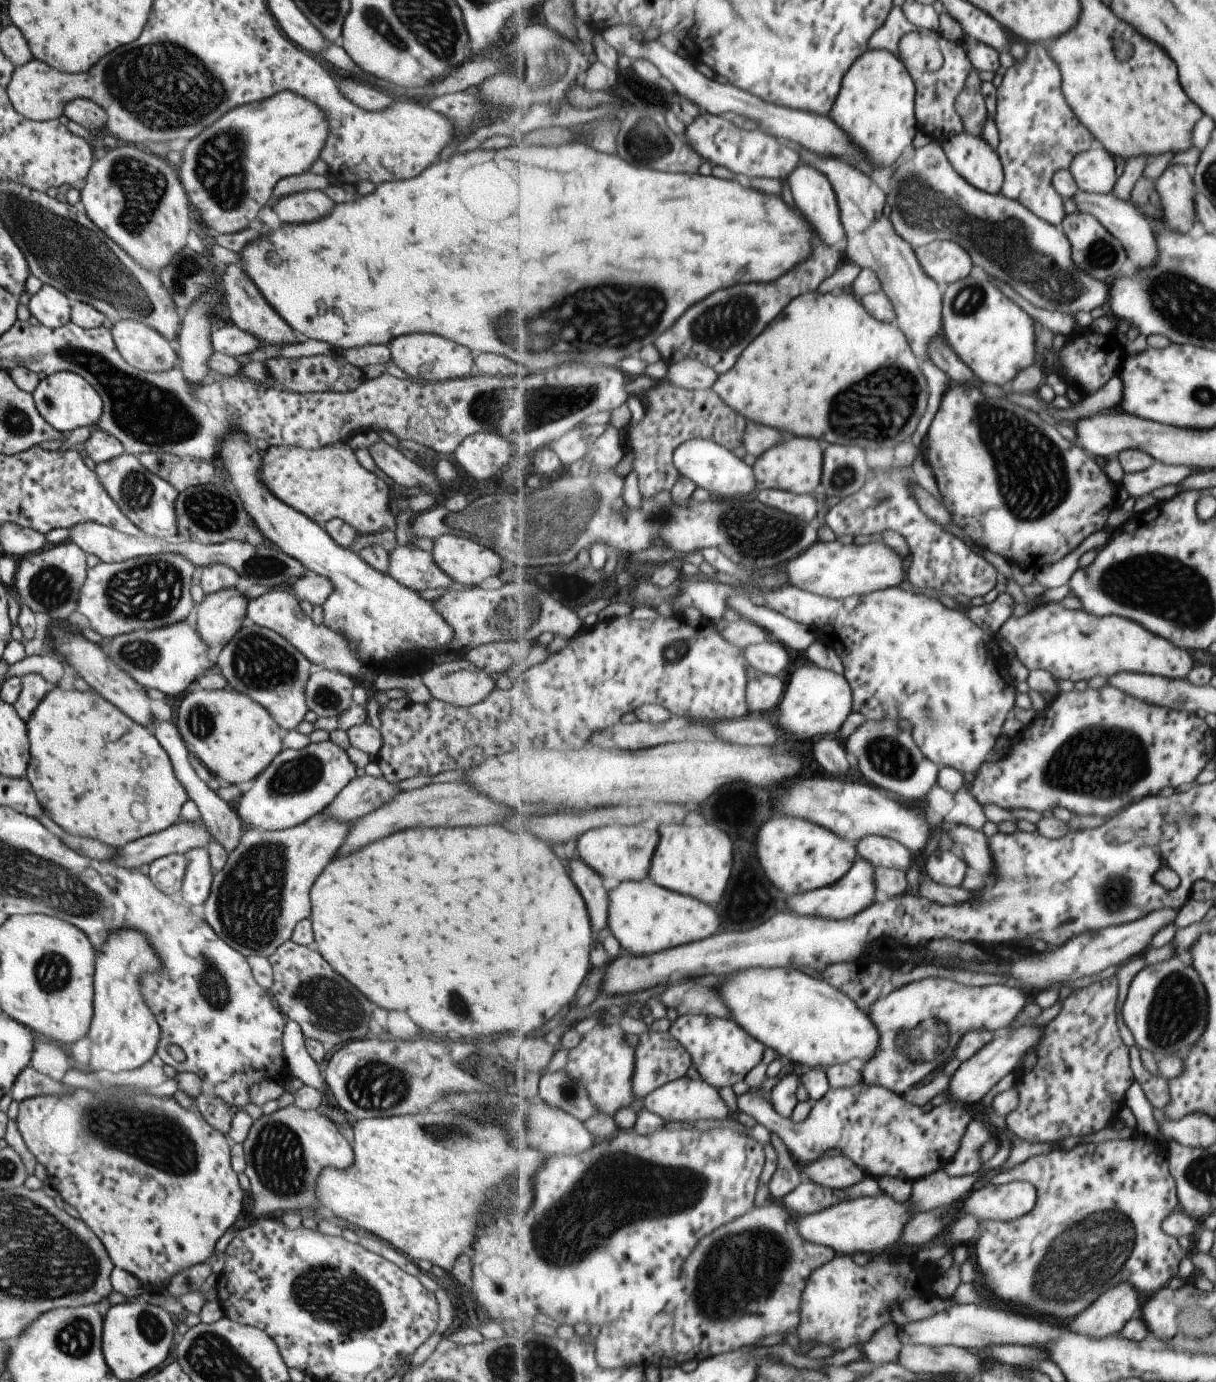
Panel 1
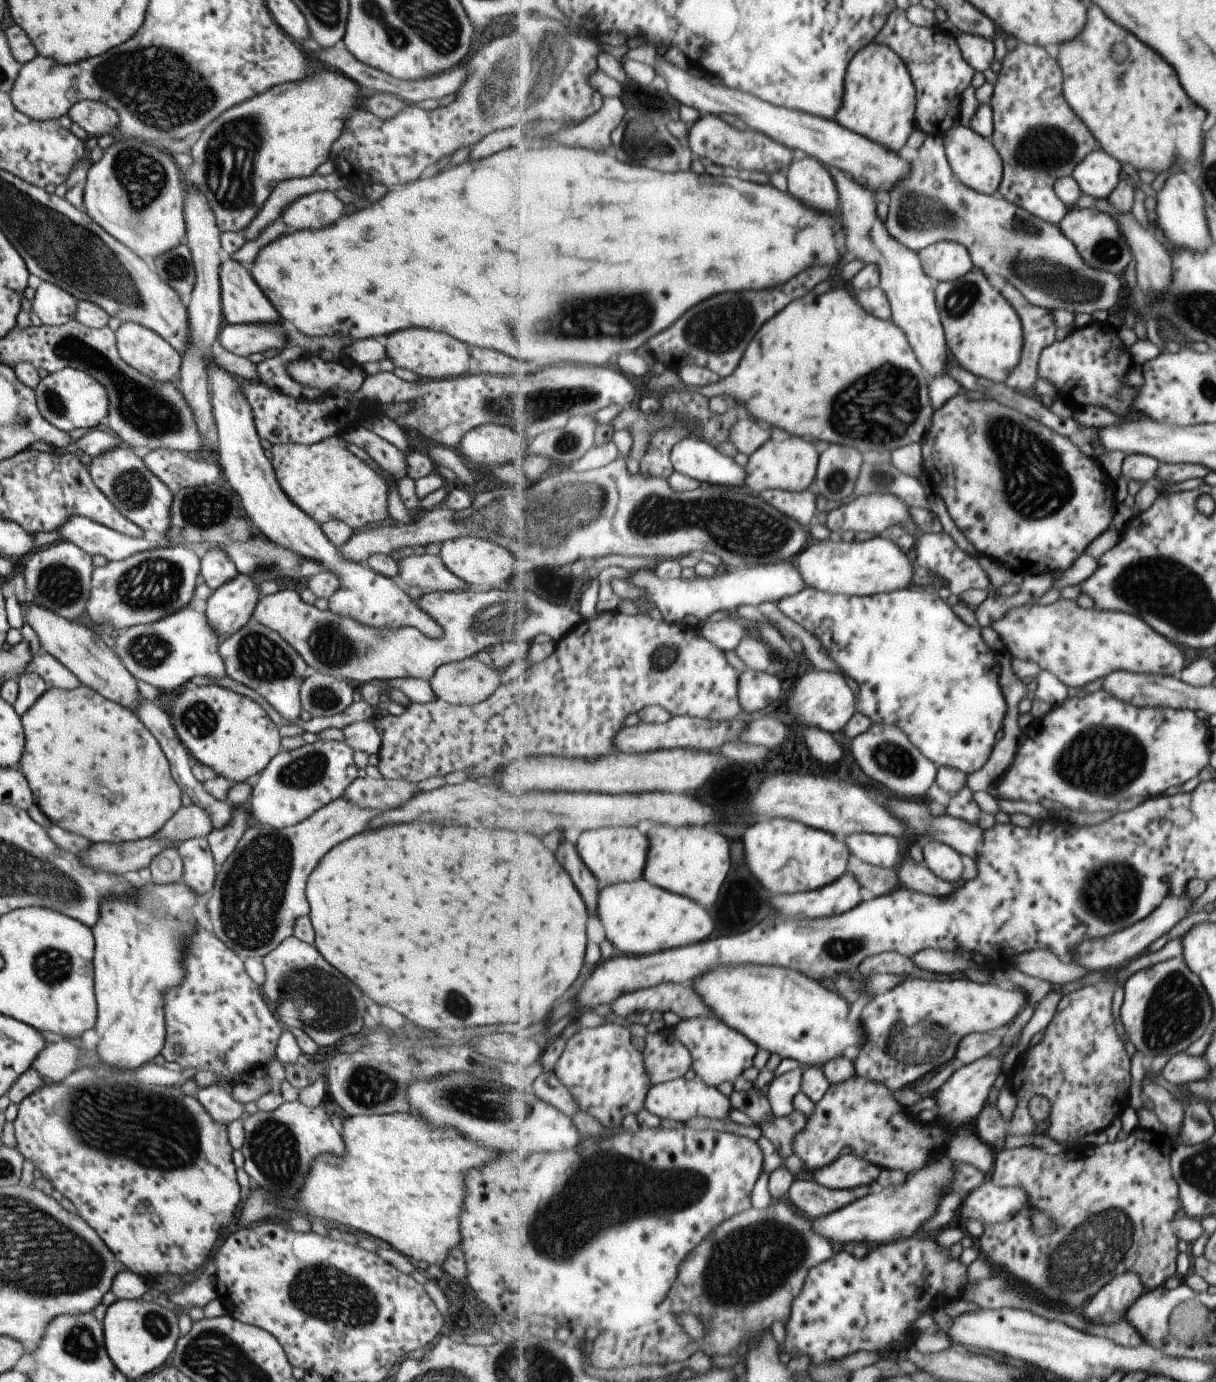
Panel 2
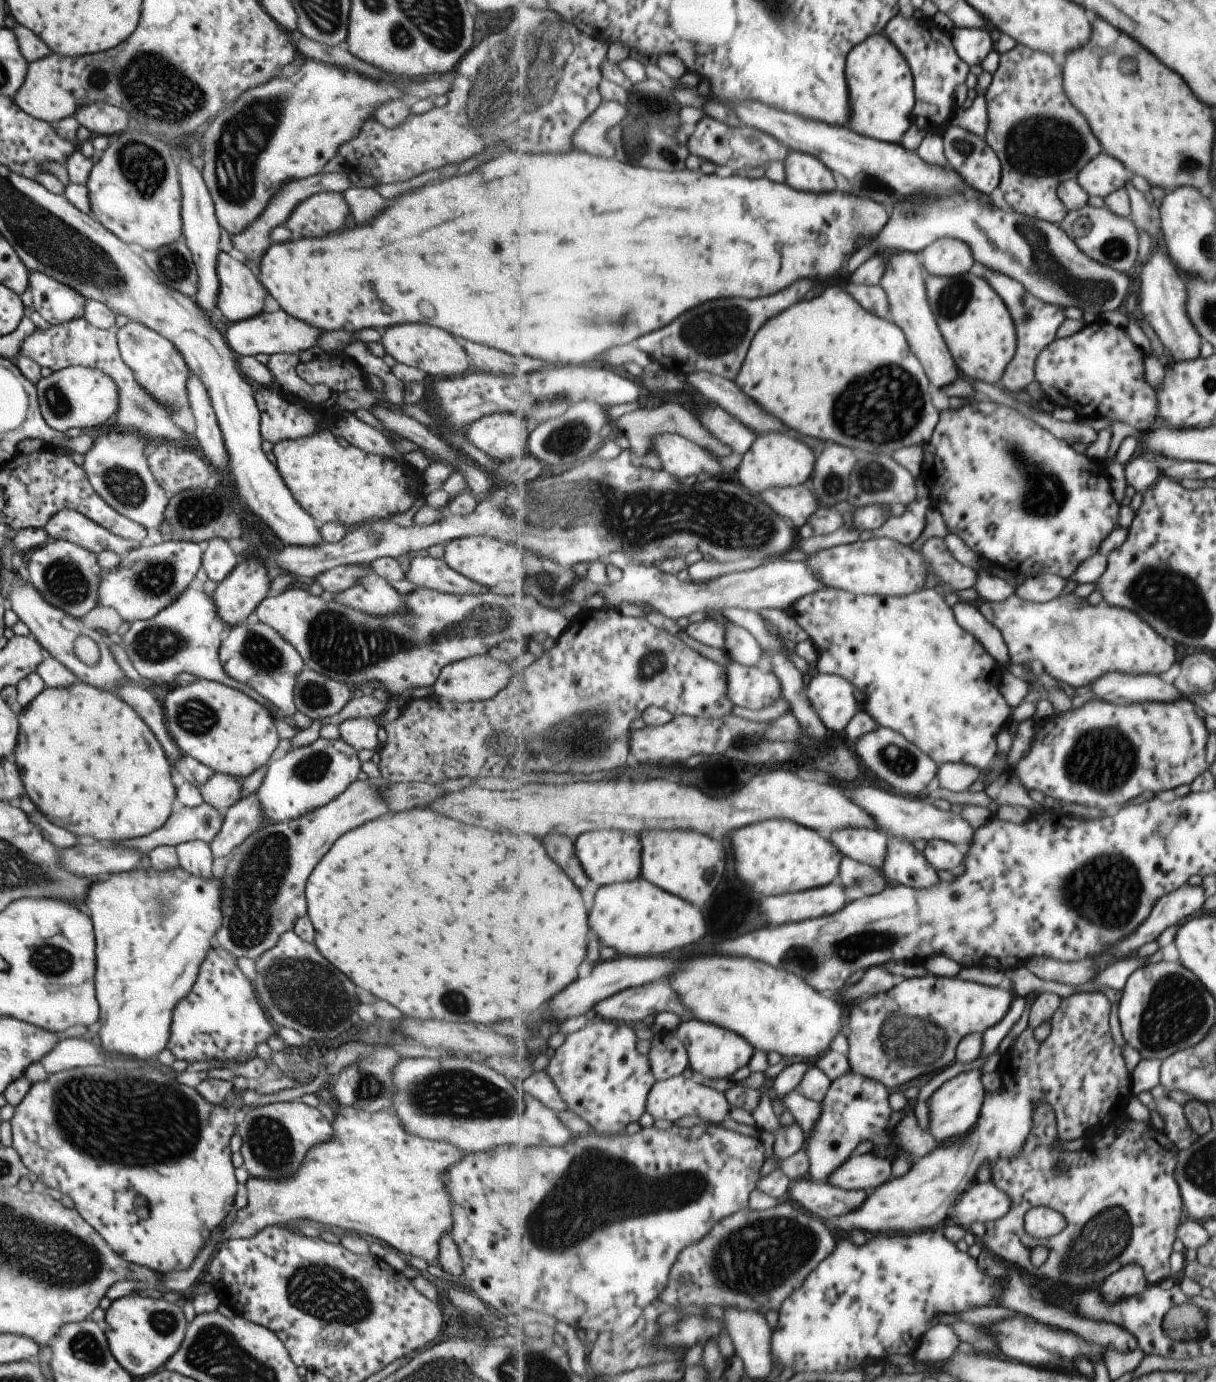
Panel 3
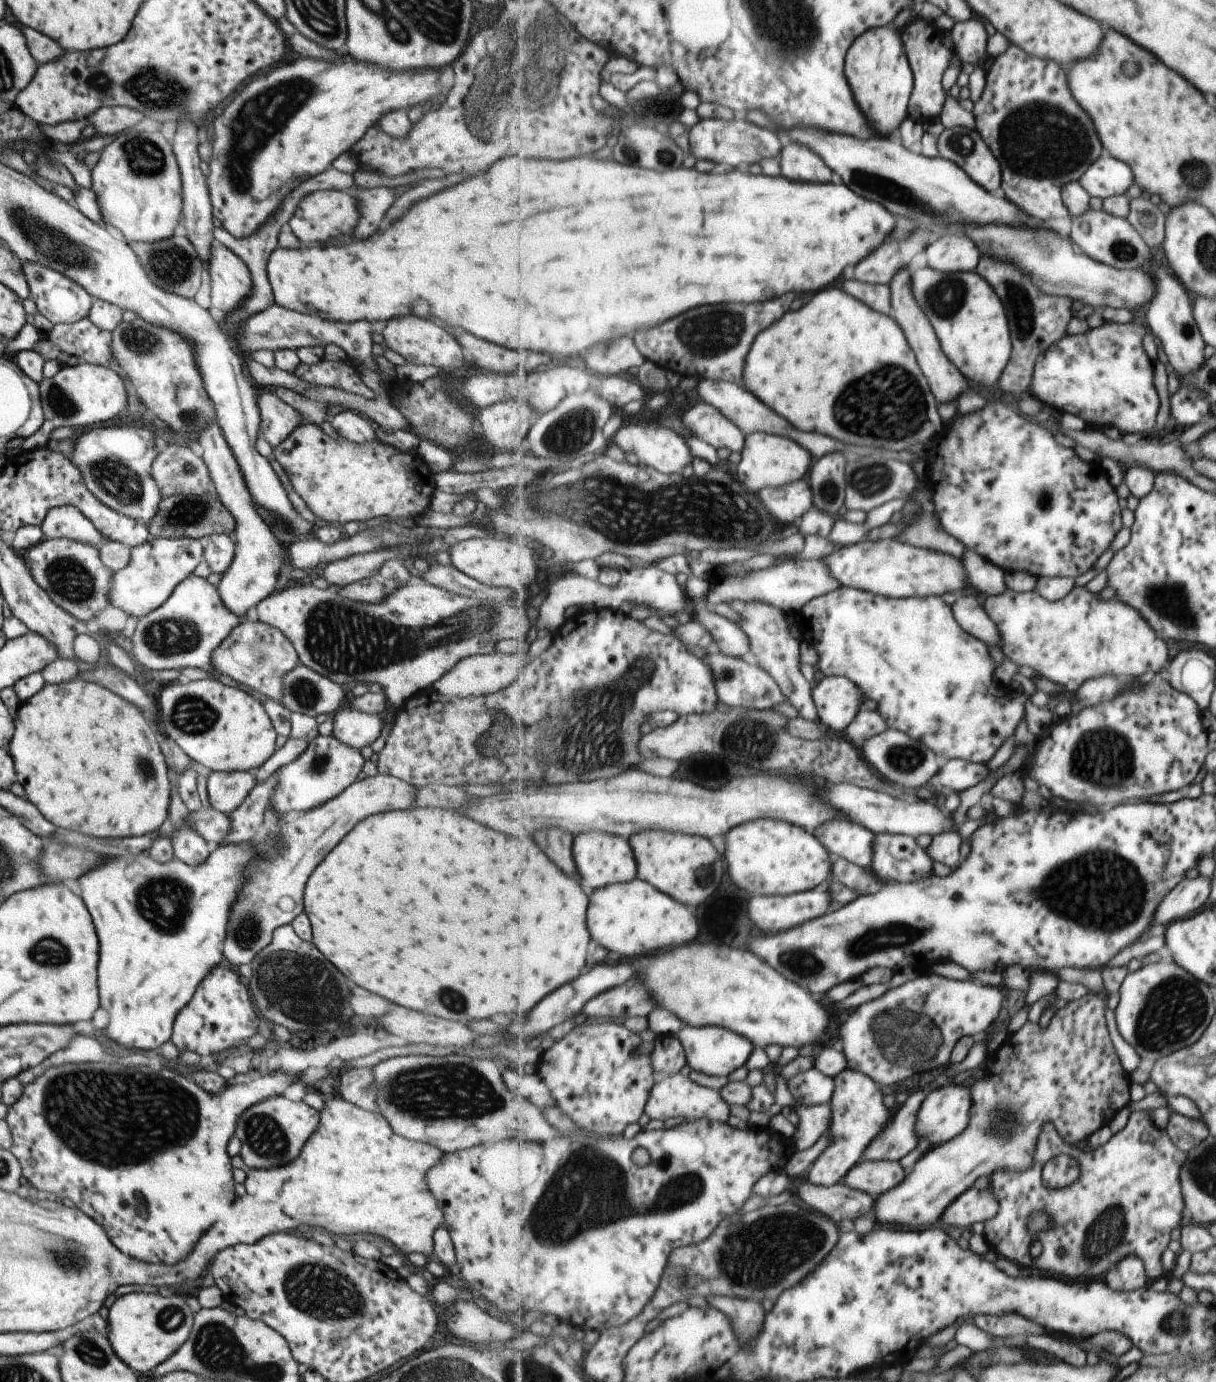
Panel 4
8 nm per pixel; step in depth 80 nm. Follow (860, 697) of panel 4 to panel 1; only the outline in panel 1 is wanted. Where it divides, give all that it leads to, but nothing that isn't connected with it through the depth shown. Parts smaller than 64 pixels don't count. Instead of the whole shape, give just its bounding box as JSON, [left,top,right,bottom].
[778,661,854,738]

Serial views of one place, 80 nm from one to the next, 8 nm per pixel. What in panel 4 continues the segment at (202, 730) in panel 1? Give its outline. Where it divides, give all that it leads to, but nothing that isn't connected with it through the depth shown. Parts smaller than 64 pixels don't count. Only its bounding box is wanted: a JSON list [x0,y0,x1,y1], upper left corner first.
[155,679,275,771]

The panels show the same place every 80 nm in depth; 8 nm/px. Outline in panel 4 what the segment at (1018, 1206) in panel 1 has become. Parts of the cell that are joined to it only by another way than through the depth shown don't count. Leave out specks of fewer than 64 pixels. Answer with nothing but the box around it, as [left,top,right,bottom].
[942,1187,1001,1229]

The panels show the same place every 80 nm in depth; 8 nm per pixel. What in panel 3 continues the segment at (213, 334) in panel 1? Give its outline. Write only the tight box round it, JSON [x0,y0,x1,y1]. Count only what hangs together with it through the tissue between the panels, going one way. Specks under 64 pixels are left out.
[224,306,323,357]

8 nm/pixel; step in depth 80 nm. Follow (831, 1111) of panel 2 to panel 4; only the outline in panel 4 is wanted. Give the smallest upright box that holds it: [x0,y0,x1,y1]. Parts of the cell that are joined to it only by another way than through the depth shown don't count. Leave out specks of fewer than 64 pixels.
[808,1067,889,1187]

